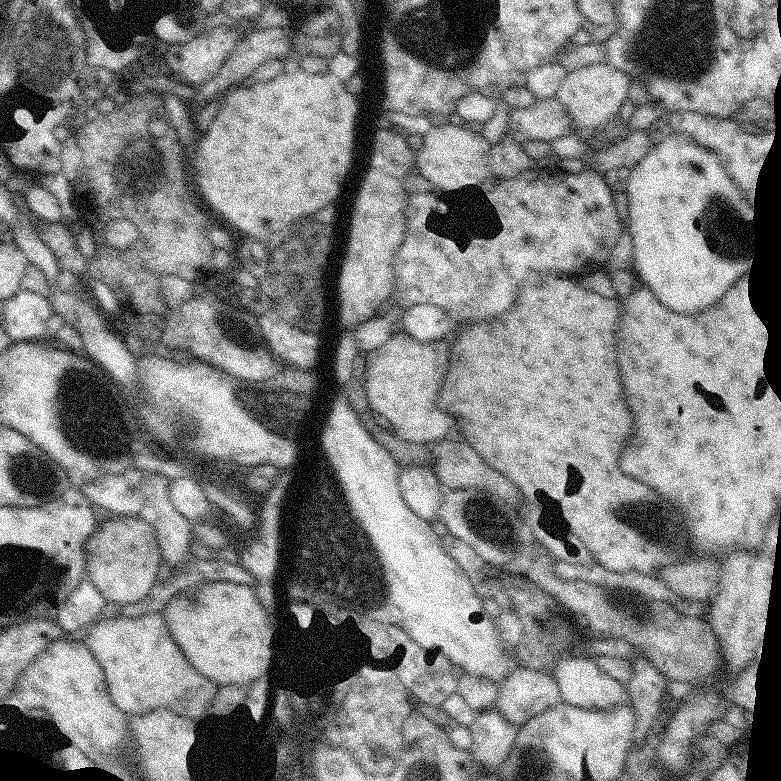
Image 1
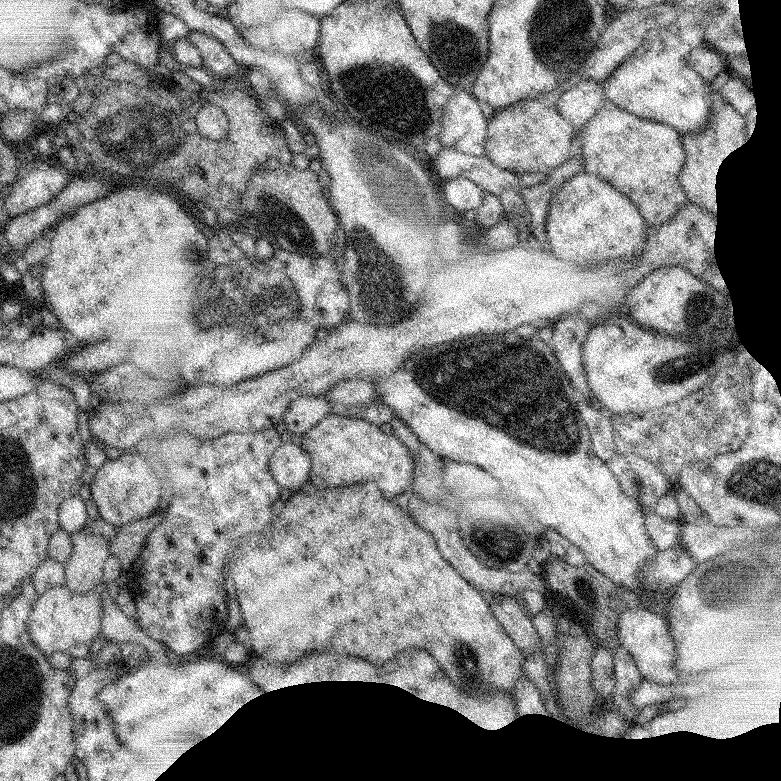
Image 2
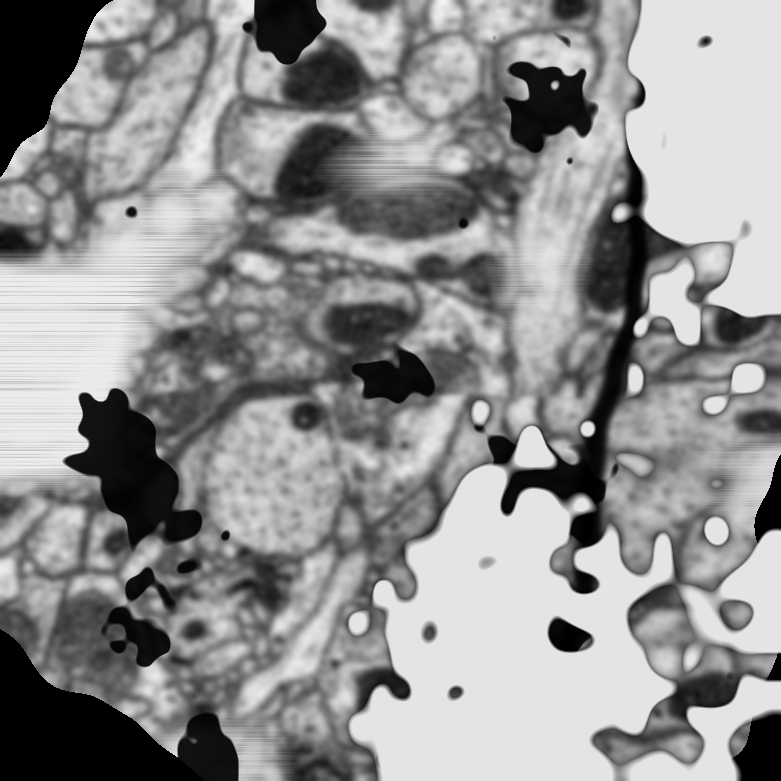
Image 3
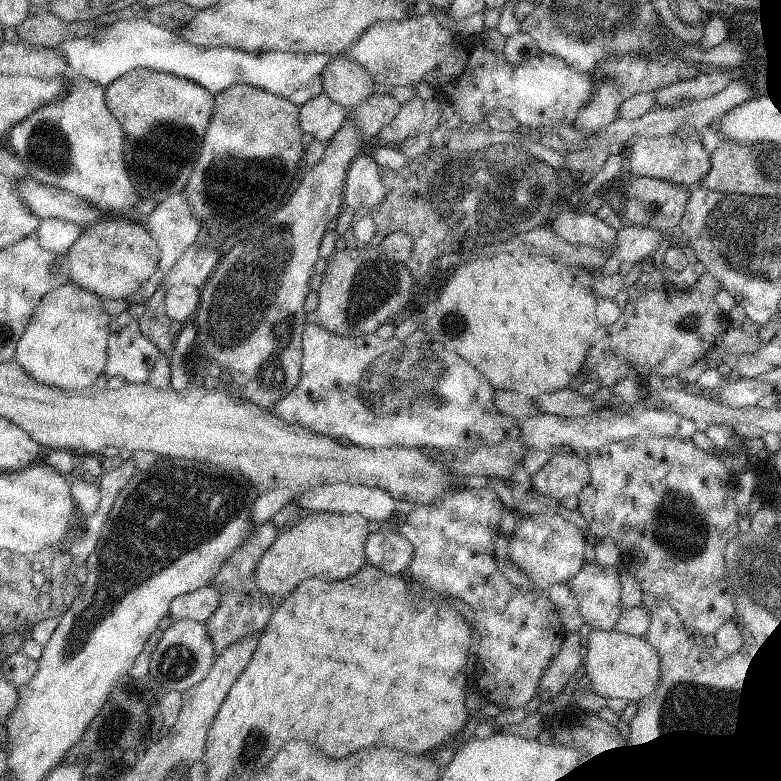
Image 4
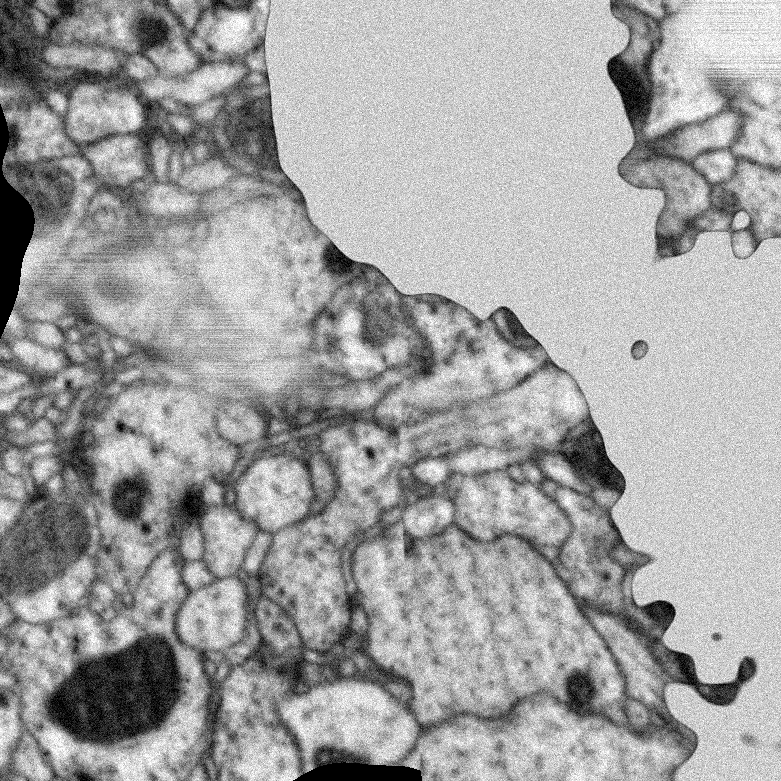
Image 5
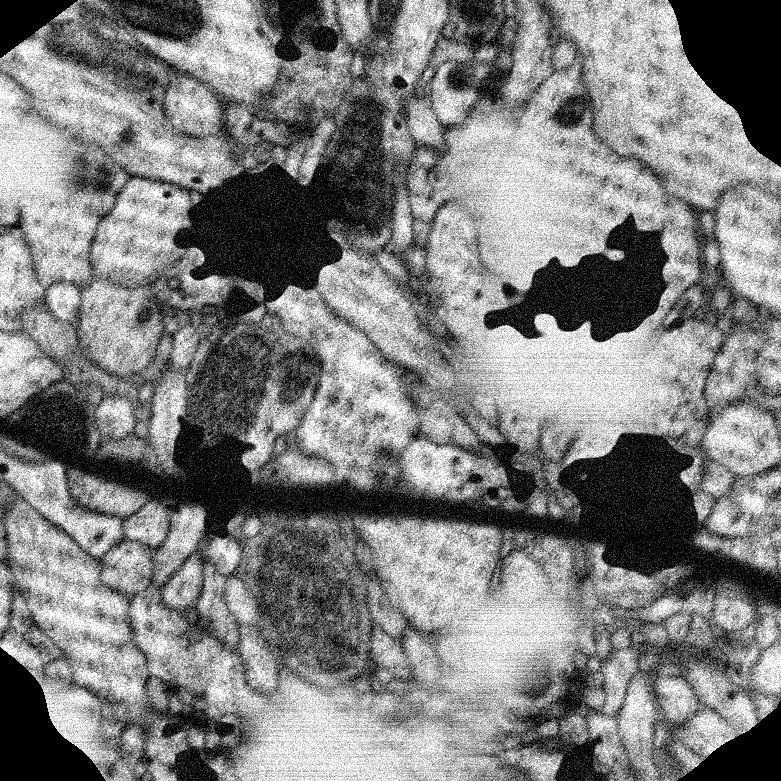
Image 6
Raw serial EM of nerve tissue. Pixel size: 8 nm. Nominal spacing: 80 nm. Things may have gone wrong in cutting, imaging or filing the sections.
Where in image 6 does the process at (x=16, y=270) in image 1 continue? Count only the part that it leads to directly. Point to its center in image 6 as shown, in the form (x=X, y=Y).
(x=127, y=565)

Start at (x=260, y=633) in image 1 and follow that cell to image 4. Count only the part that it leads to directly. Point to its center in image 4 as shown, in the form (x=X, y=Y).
(x=66, y=346)

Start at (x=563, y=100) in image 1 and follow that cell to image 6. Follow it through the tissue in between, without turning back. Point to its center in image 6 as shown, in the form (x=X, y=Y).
(x=744, y=436)

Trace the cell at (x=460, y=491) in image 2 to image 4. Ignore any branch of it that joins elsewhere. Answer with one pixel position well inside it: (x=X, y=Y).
(x=198, y=605)

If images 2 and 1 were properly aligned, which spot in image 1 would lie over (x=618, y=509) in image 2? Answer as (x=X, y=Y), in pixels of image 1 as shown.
(x=456, y=656)

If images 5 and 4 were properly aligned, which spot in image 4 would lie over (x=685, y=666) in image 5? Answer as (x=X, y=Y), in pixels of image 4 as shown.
(x=147, y=727)

